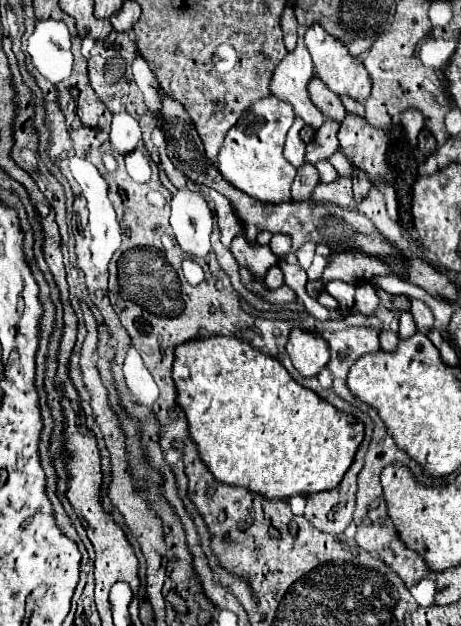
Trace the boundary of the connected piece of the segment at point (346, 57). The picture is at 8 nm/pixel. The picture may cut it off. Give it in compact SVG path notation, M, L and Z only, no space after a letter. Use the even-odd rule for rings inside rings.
M314 24L306 30L306 36L304 36L304 42L306 42L306 48L312 56L312 62L314 62L314 68L316 68L316 74L318 78L338 96L350 96L352 100L358 100L358 102L364 102L370 94L370 78L368 78L368 72L364 68L362 62L358 62L356 58L352 58L346 50L346 46L342 42L338 42L336 38L332 38L320 24Z

